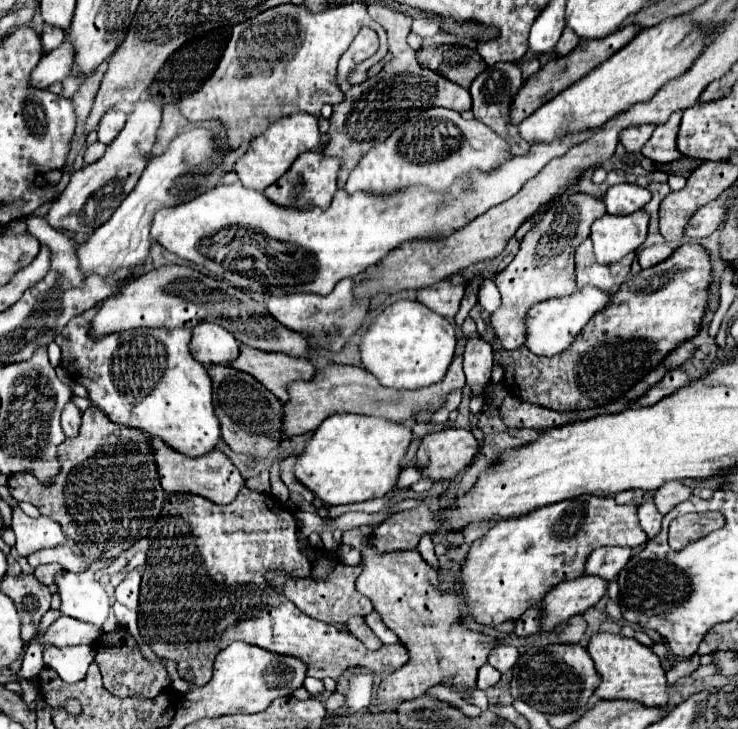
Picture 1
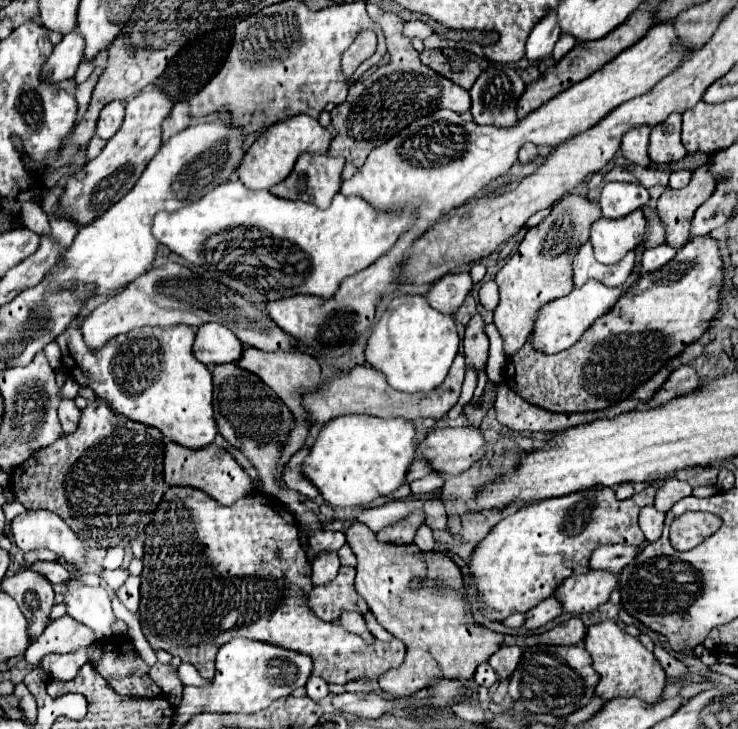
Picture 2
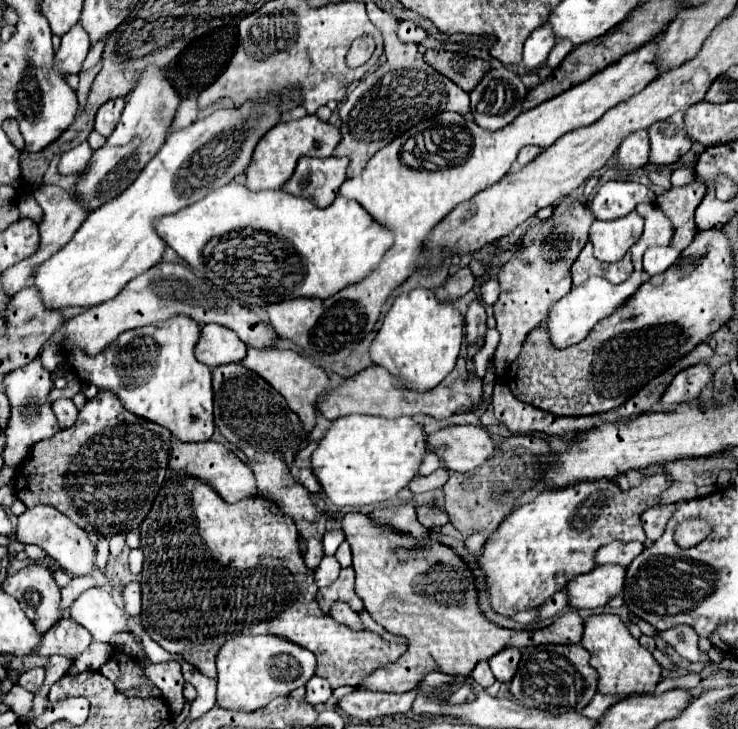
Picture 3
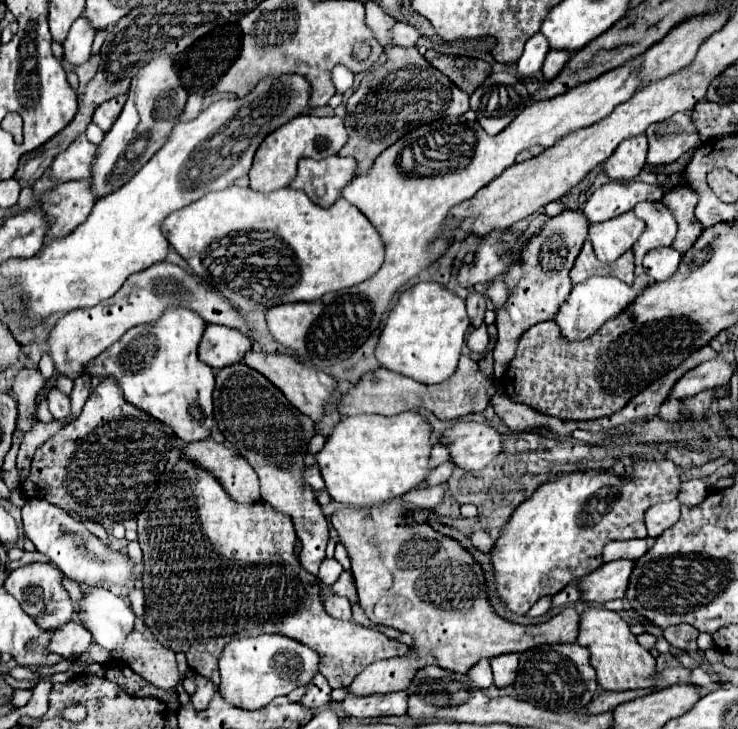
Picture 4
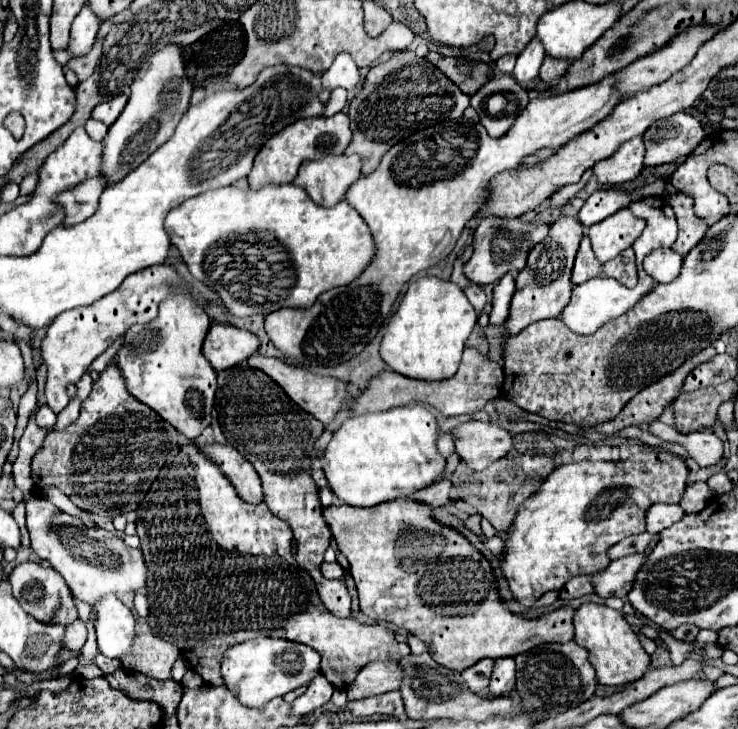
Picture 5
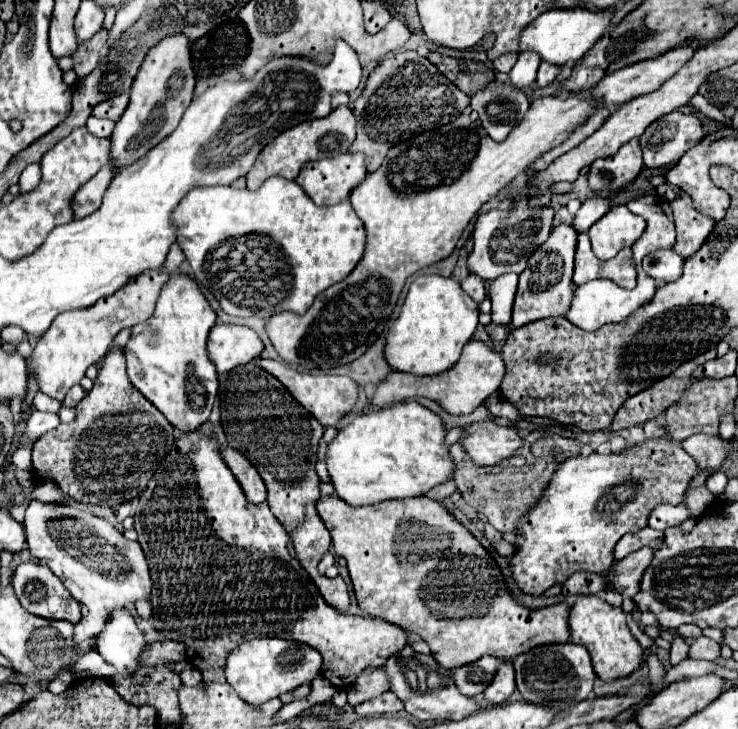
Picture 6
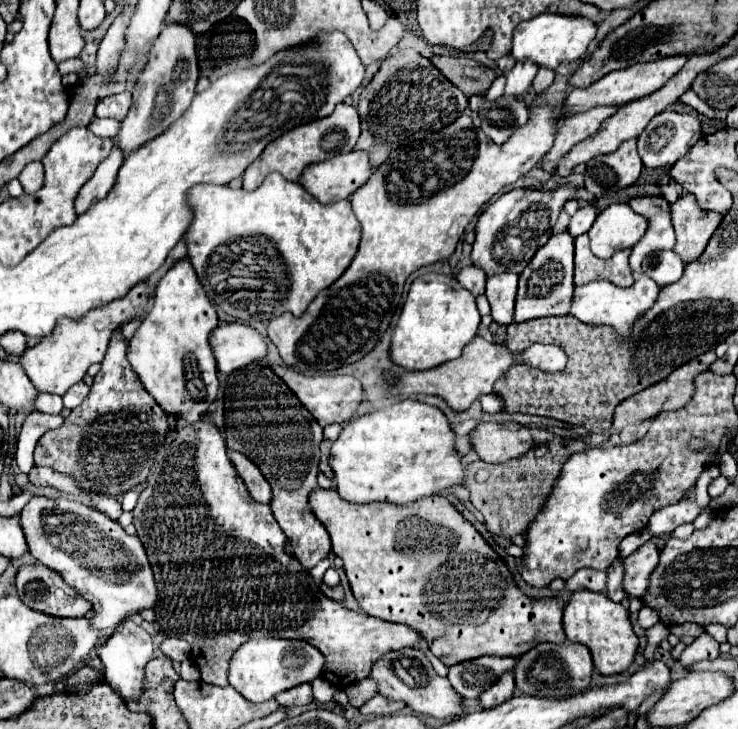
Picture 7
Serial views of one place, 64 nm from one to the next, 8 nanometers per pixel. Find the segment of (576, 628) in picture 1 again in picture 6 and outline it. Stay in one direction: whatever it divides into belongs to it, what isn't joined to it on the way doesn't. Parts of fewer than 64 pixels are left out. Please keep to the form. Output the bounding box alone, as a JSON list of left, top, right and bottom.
[316,496,570,706]

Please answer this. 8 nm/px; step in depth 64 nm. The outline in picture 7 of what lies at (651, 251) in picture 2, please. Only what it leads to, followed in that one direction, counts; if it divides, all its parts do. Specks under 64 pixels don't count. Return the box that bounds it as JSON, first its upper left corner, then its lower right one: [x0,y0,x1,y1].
[642,250,684,286]

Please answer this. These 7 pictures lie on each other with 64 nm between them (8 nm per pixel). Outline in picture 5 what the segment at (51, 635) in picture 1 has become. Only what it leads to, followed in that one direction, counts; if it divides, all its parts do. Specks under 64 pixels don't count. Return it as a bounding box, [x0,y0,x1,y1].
[62,620,88,652]

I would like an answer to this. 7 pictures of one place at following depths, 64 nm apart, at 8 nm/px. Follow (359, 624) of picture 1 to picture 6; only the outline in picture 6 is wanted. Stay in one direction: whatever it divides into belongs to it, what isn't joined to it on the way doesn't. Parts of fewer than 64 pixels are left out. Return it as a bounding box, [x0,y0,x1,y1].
[218,362,350,612]

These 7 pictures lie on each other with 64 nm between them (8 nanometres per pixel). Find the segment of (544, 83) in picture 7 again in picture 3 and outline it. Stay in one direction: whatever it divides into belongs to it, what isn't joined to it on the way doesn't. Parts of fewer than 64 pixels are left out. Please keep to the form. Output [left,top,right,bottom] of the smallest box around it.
[548,40,574,70]

